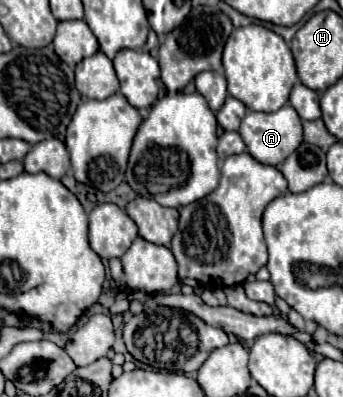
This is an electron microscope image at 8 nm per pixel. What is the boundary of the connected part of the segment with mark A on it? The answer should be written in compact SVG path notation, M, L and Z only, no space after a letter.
M284 104L280 110L276 112L248 112L246 118L240 124L240 136L248 146L248 152L262 164L270 164L270 166L278 166L282 164L300 144L302 144L302 120L296 114L296 110L292 110L290 104Z

